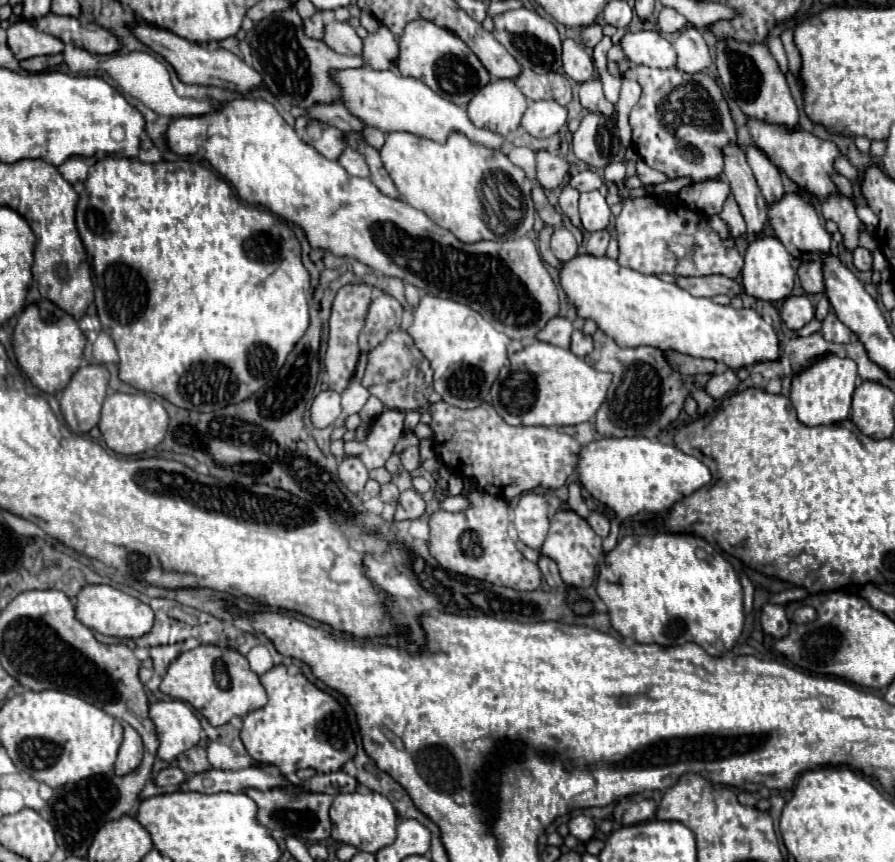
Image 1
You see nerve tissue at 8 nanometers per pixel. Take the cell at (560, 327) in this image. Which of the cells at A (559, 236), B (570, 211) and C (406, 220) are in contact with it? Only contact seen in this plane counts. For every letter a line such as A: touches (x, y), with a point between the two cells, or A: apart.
A: apart
B: apart
C: touches (546, 324)

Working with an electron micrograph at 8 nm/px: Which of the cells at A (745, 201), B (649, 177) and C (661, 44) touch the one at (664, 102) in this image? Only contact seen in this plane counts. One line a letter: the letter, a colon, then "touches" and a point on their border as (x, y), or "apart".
A: touches (723, 156)
B: touches (653, 167)
C: touches (654, 67)

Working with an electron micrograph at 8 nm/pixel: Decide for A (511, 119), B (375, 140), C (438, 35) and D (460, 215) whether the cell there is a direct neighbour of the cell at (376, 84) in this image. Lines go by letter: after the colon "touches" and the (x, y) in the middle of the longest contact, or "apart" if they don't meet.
A: touches (481, 127)
B: touches (376, 128)
C: touches (431, 89)
D: touches (446, 138)

